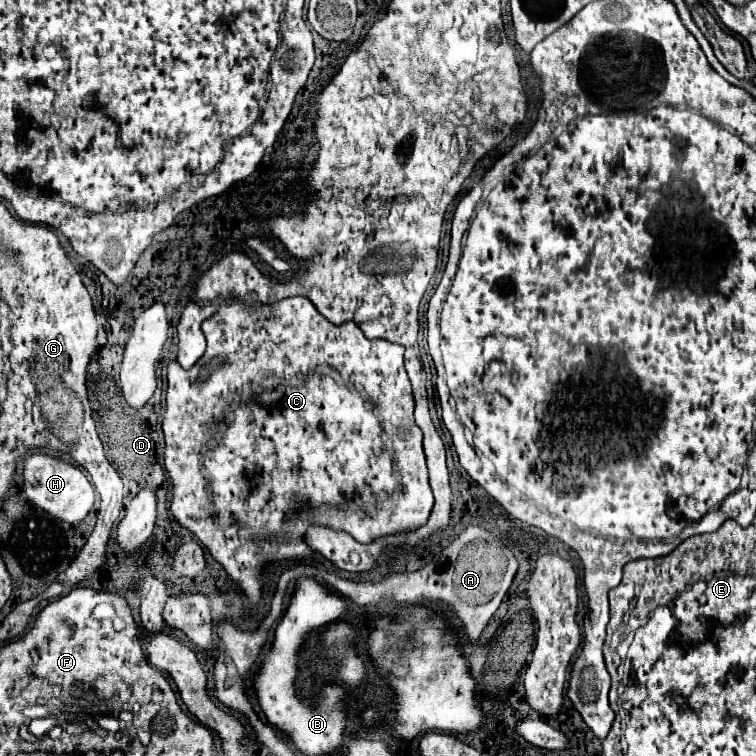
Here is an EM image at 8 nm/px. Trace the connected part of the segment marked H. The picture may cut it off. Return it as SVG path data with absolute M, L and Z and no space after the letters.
M43 453L27 455L23 469L23 491L33 505L71 525L85 521L95 503L95 491L79 467Z

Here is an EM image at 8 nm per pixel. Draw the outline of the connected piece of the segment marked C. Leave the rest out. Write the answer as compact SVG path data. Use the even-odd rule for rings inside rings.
M289 297L289 299L283 299L273 305L263 305L263 303L249 305L241 299L227 299L225 303L219 305L219 309L209 319L203 321L203 333L207 339L207 349L205 349L203 357L189 371L183 369L177 361L171 361L167 367L169 387L167 387L167 411L163 417L163 433L165 433L165 445L167 445L165 447L165 469L173 483L171 513L177 519L177 523L181 527L185 527L187 531L191 531L199 539L199 543L209 549L211 557L229 571L231 579L239 585L239 589L245 593L245 597L251 603L257 603L261 599L263 583L260 578L262 578L262 568L266 562L296 557L307 558L315 553L304 542L304 535L309 525L327 525L335 531L349 533L353 539L357 539L361 543L373 543L379 537L411 533L417 527L427 523L431 509L433 509L433 493L431 493L429 479L427 479L427 465L425 465L425 455L423 455L423 433L417 427L414 419L415 399L407 371L403 367L403 351L405 349L401 345L385 341L385 339L369 341L363 335L363 331L351 321L333 325L325 317L321 317L315 311L313 303L309 303L309 299L305 299L305 297ZM221 353L225 355L227 361L219 367ZM205 443L209 443L209 451L203 455L203 469L205 469L205 473L203 473L201 471L201 451L205 451ZM393 459L397 459L397 471L395 471Z

